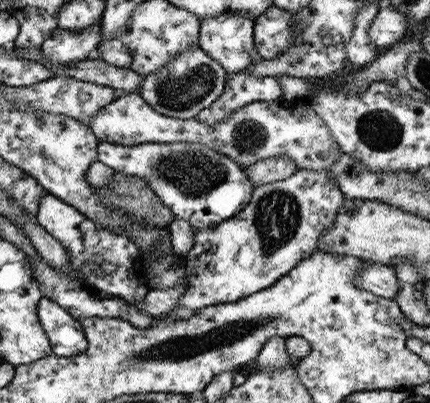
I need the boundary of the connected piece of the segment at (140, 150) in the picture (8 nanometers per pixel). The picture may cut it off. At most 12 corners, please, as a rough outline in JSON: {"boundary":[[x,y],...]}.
{"boundary":[[99,142],[195,230],[249,204],[244,167],[201,143]]}

